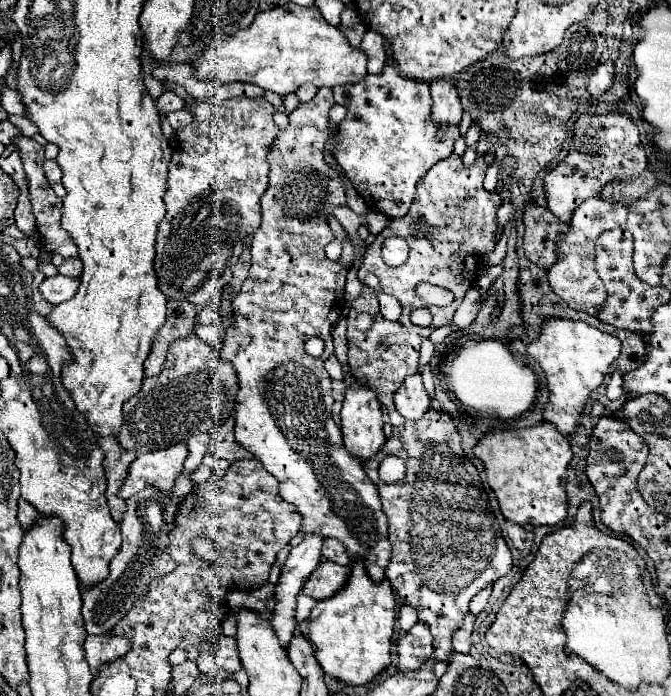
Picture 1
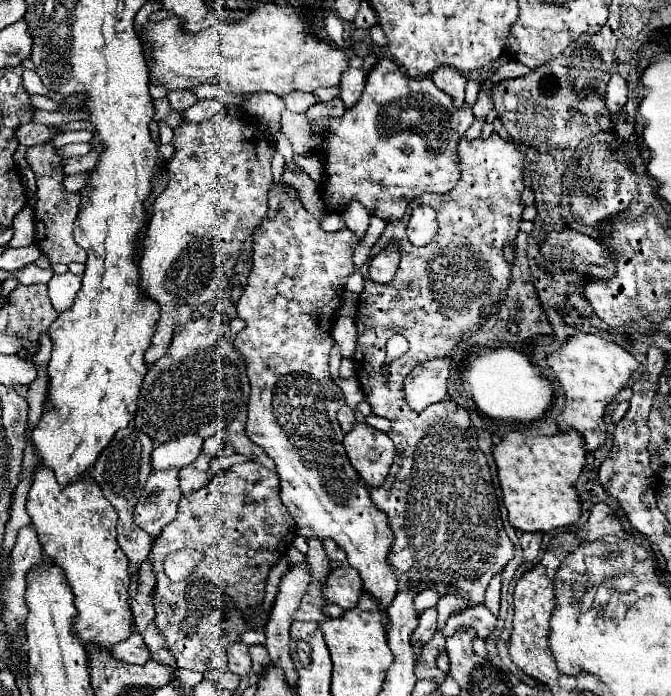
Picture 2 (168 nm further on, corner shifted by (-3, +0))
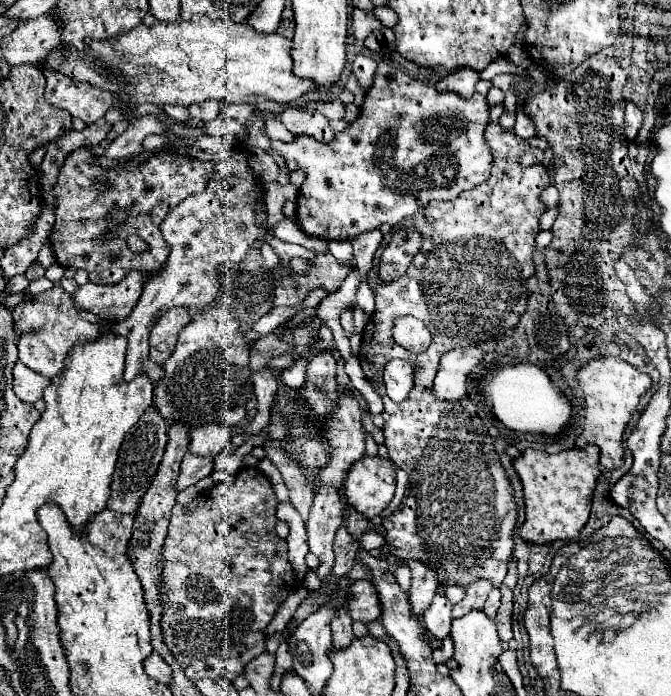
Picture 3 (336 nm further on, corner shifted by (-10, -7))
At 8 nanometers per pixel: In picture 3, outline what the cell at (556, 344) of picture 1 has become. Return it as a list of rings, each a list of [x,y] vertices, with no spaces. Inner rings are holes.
[[[594,357],[584,363],[576,371],[578,385],[586,399],[586,435],[576,439],[576,447],[584,447],[594,443],[600,447],[600,465],[604,469],[616,469],[622,465],[622,435],[632,417],[638,409],[640,397],[650,389],[652,381],[646,373],[638,371],[630,363],[622,361],[620,357]]]

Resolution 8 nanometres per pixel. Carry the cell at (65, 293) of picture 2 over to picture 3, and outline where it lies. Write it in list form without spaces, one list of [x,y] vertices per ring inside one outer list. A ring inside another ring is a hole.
[[[128,275],[114,285],[96,285],[86,283],[80,285],[72,297],[74,307],[78,311],[90,311],[109,321],[124,321],[130,315],[132,307],[138,303],[142,285],[150,275]]]

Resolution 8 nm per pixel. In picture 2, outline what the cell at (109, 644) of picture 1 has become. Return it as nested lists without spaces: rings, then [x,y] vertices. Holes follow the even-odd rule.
[[[133,632],[127,640],[115,644],[113,654],[117,660],[123,660],[127,664],[145,664],[147,660],[151,660],[151,654],[139,632]]]

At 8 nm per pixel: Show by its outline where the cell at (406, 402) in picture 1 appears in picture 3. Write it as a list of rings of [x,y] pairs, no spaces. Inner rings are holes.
[[[480,347],[452,349],[440,359],[440,367],[434,379],[432,395],[440,401],[458,401],[466,395],[466,377],[470,369],[482,359]]]

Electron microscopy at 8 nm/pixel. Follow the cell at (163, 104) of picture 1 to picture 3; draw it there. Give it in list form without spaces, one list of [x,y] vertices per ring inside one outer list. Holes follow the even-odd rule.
[[[206,101],[206,103],[194,103],[194,105],[188,105],[188,113],[190,113],[190,117],[192,119],[200,119],[200,121],[212,121],[216,115],[218,115],[218,111],[220,111],[220,107],[222,107],[222,103],[218,103],[218,101]]]

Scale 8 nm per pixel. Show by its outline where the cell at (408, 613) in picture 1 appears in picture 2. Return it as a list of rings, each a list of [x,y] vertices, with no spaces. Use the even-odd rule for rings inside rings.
[[[423,590],[417,598],[415,598],[415,608],[417,608],[417,612],[423,612],[425,608],[429,608],[429,606],[435,606],[437,604],[437,600],[439,600],[439,594],[435,592],[435,590]]]

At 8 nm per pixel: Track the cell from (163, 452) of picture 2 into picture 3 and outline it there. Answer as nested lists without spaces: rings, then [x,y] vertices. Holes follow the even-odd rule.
[[[206,425],[190,431],[190,447],[188,451],[202,457],[216,457],[224,451],[232,439],[230,427],[224,425]]]

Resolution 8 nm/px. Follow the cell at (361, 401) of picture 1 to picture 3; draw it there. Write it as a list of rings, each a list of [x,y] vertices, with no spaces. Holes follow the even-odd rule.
[[[364,455],[346,473],[344,495],[362,515],[380,515],[394,497],[396,465],[380,455]]]

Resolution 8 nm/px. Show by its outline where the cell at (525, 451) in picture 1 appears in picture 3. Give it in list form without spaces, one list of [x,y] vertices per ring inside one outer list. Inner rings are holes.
[[[586,445],[582,449],[566,449],[556,455],[548,455],[546,451],[536,451],[536,449],[526,449],[518,459],[514,459],[514,469],[522,481],[524,487],[524,505],[526,505],[526,521],[520,527],[520,537],[530,543],[550,543],[558,539],[572,539],[576,537],[582,527],[588,521],[590,515],[590,501],[592,501],[592,491],[596,477],[600,475],[600,465],[598,465],[598,447]]]

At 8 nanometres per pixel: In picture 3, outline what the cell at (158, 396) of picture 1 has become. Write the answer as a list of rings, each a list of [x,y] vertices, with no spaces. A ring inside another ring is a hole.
[[[220,307],[202,311],[196,315],[178,335],[178,343],[170,359],[164,363],[164,375],[154,385],[154,407],[168,421],[168,427],[174,423],[182,423],[188,429],[202,427],[208,423],[234,427],[246,419],[246,405],[254,397],[252,371],[248,367],[248,343],[240,333],[240,321],[230,311]]]

